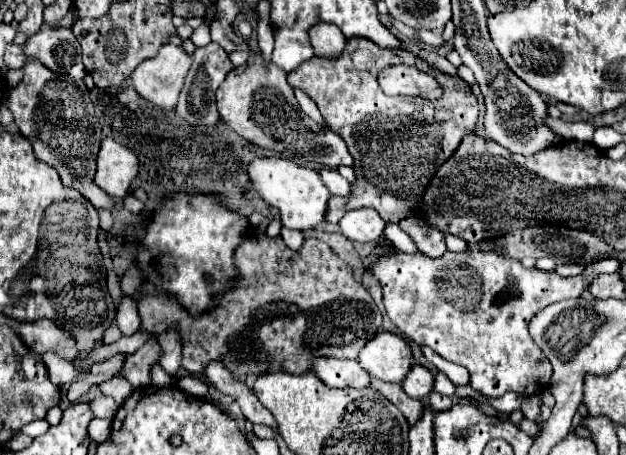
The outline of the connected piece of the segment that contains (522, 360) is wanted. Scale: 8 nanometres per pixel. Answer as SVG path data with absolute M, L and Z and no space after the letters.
M397 250L395 254L385 254L373 262L373 274L381 282L383 300L389 320L415 344L429 346L441 358L461 364L469 370L471 388L483 396L503 396L505 392L515 392L519 396L535 396L547 390L551 380L551 362L543 350L533 342L529 334L531 318L545 306L565 300L581 298L583 292L591 288L593 278L573 276L563 278L557 272L543 272L537 268L525 268L517 258L509 258L497 252L447 252L441 258L429 258L425 254L407 254Z

